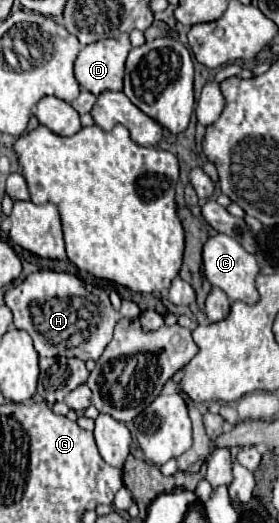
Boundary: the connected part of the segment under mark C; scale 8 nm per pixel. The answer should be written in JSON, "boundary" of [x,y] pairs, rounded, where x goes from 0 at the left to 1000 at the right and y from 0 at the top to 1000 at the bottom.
{"boundary":[[[799,446],[749,453],[749,461],[728,468],[728,511],[749,541],[799,553],[821,576],[871,576],[885,583],[914,583],[928,576],[928,560],[914,553],[914,530],[928,526],[921,495],[885,484],[835,453],[814,453]]]}

